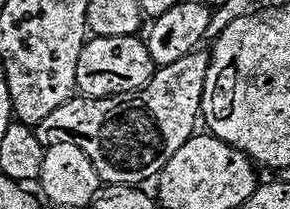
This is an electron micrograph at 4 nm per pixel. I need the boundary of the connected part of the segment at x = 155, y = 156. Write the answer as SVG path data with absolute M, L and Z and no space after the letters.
M206 49L190 50L185 56L173 60L173 64L158 67L152 73L151 79L139 90L124 94L110 94L104 98L88 98L72 96L62 102L45 120L34 123L33 129L37 140L41 140L44 148L53 144L77 144L85 156L93 164L99 174L100 183L117 186L139 186L158 176L165 168L169 156L185 144L191 135L196 133L197 123L201 118L203 108L203 81L211 63L210 53Z

